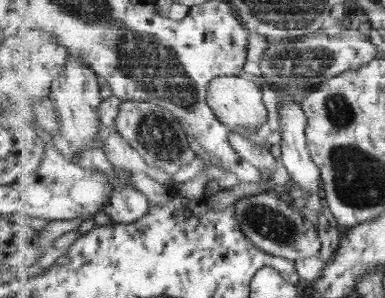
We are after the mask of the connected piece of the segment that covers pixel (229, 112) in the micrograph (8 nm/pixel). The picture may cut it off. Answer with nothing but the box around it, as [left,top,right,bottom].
[207,74,268,132]

